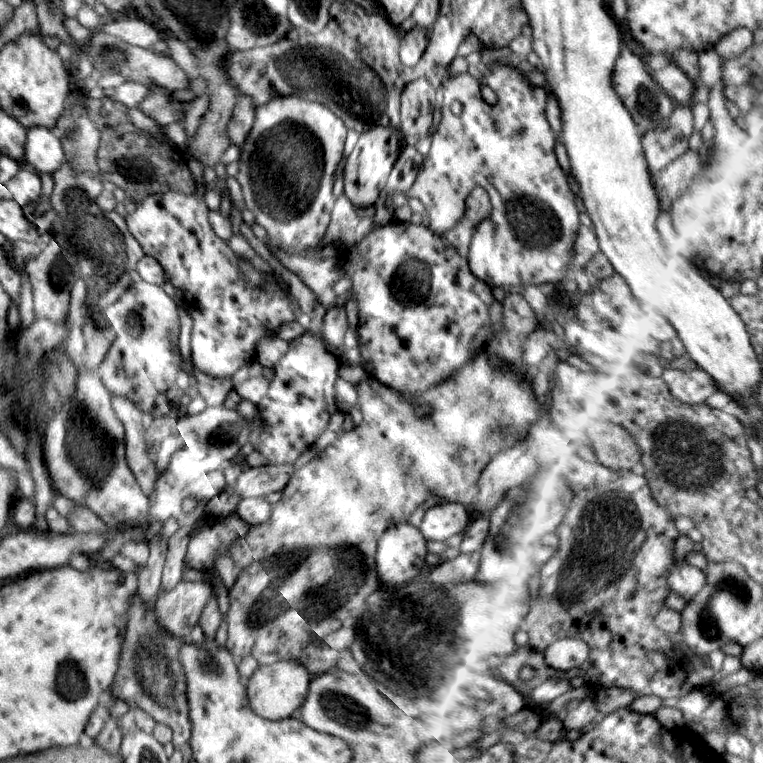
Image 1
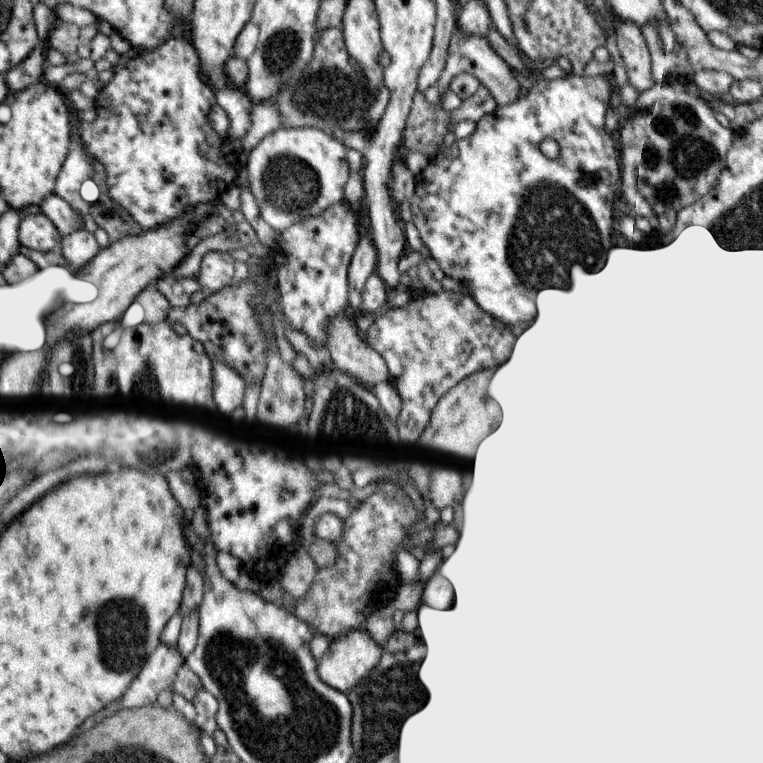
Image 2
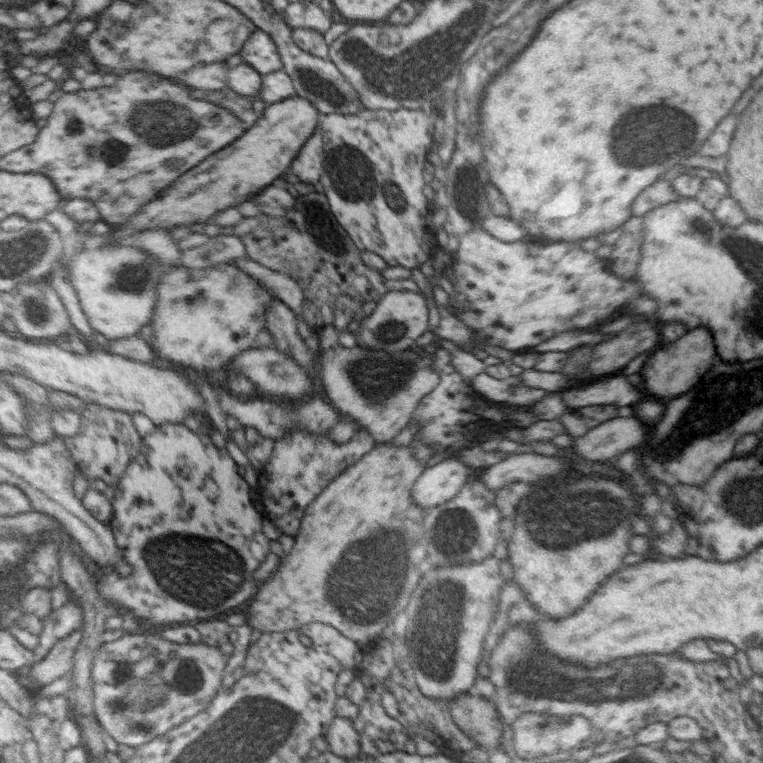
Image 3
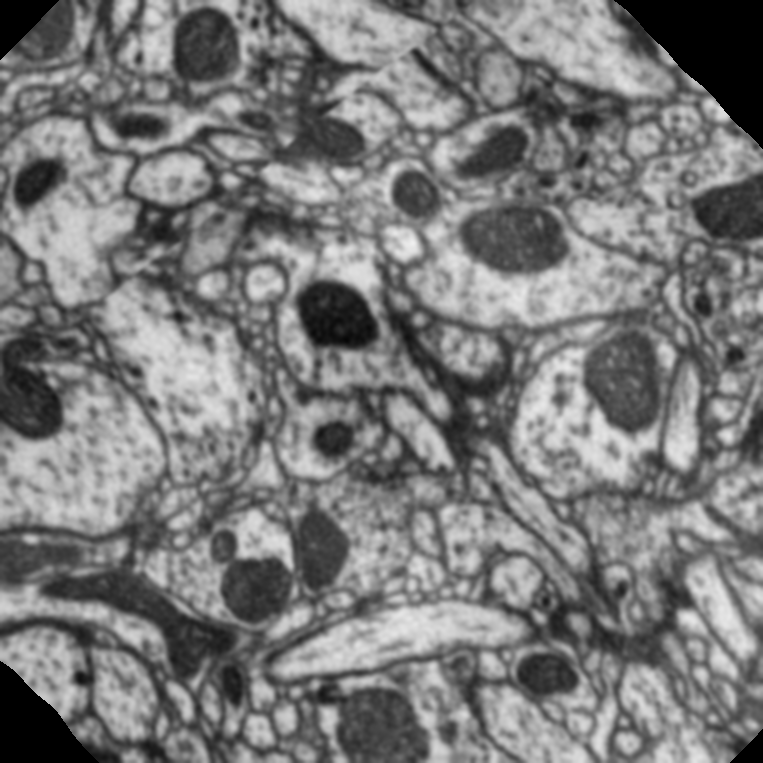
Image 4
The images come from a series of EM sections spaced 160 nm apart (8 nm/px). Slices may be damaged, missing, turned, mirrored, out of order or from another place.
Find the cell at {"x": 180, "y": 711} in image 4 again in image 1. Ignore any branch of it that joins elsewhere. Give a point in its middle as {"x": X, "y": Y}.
{"x": 10, "y": 133}

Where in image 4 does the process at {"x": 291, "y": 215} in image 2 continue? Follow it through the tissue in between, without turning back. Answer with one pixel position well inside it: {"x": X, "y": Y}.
{"x": 512, "y": 583}

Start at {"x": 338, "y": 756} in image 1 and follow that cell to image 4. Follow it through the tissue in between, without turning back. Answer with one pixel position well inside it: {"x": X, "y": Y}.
{"x": 60, "y": 202}

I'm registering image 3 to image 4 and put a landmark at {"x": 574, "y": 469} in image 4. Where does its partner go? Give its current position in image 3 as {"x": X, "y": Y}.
{"x": 173, "y": 477}

